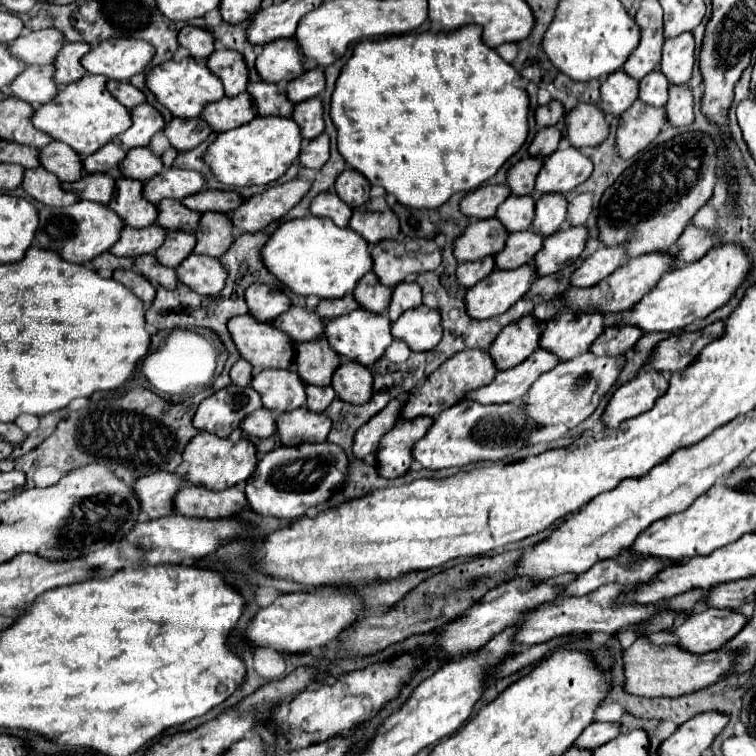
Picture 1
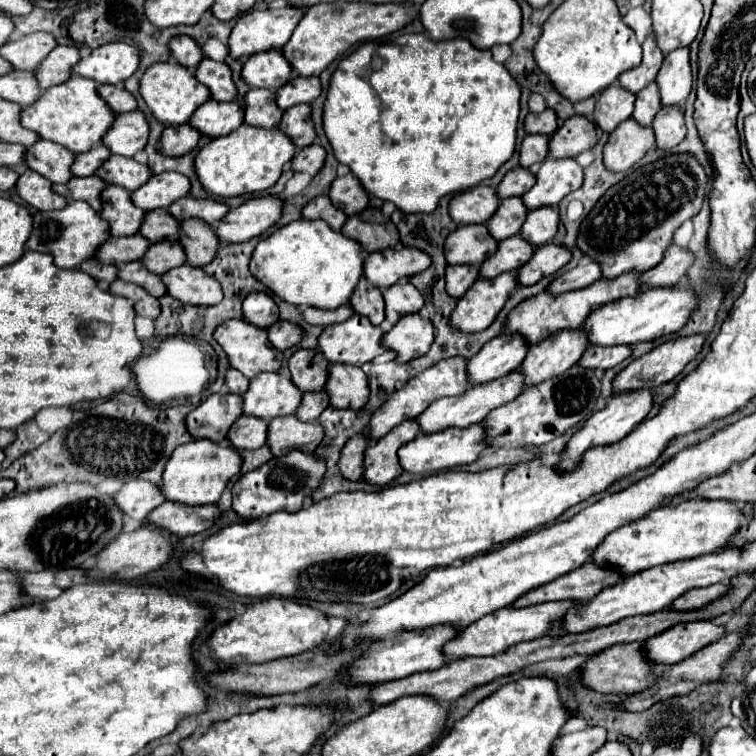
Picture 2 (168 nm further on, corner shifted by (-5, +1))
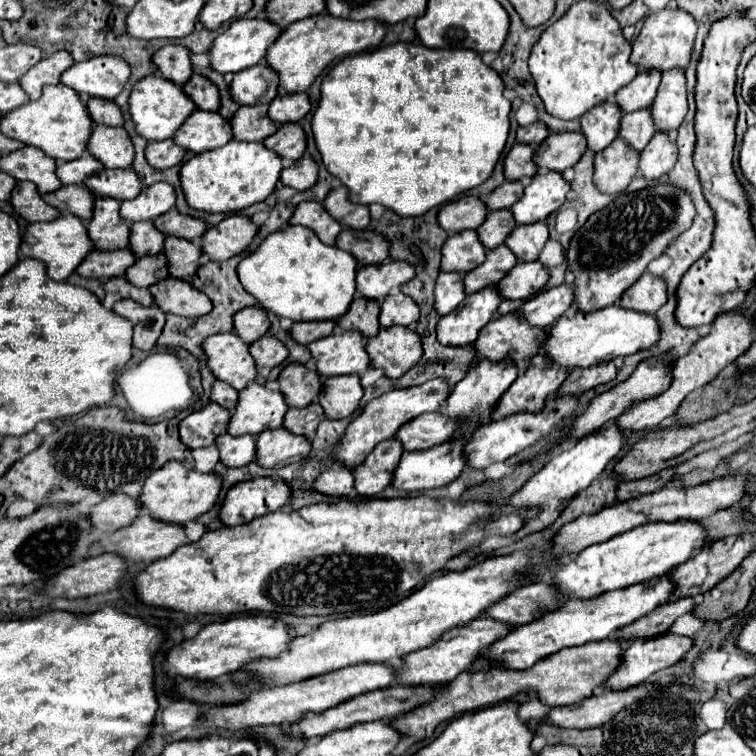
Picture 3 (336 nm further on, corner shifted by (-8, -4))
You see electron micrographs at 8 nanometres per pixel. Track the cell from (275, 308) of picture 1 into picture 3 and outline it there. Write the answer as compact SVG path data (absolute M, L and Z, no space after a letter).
M249 306L249 308L239 310L235 314L233 324L235 324L237 336L247 344L253 344L255 340L259 340L271 326L267 312L263 308L257 308L257 306Z

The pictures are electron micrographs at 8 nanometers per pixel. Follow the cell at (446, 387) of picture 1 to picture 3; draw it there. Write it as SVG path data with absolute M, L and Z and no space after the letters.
M435 378L429 380L427 384L419 384L419 386L411 386L411 388L395 388L375 400L371 400L365 410L359 414L357 420L353 420L345 434L339 440L339 448L335 452L335 458L341 460L345 466L357 466L361 464L369 452L383 440L389 440L395 436L395 432L407 422L413 420L415 416L423 414L423 412L441 412L447 406L447 398L449 398L449 384L445 378Z

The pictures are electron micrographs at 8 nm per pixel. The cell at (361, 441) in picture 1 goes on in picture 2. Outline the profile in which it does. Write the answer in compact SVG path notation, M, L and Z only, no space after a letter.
M364 433L352 437L340 451L338 469L340 475L348 481L358 481L362 477L362 461L364 461L364 449L368 447L368 437Z

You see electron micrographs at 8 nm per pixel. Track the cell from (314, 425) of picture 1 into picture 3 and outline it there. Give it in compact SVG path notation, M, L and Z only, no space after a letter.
M277 428L257 436L257 464L263 468L281 468L307 458L311 442L305 436Z

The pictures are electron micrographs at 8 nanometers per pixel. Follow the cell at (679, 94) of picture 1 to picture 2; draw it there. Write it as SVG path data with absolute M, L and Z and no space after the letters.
M662 107L654 117L652 129L656 135L656 149L668 151L676 147L686 135L682 109L680 107Z

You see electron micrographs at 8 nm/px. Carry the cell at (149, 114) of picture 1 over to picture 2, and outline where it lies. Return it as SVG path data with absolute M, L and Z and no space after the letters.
M130 111L128 115L116 115L110 131L104 135L104 145L112 155L132 157L136 151L144 149L148 141L148 123L140 111Z

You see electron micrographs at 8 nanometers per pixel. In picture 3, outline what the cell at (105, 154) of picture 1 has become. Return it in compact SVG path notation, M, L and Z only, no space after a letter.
M83 154L77 160L59 164L57 166L57 176L63 184L83 184L87 176L91 176L95 172L101 172L101 170L103 170L103 164L99 160L95 160L89 154Z

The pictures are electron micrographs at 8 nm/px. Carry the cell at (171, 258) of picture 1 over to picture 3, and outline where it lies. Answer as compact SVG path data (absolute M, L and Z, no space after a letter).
M155 254L155 256L143 256L125 272L127 280L131 280L135 286L149 288L151 284L163 280L169 276L169 260L167 256Z

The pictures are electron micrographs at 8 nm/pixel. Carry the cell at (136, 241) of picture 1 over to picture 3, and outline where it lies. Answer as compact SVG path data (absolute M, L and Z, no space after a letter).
M129 248L123 250L93 250L77 268L81 276L111 278L123 276L129 266L135 264L135 254Z

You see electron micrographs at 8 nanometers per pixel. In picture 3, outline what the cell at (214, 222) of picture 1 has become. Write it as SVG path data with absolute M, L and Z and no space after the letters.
M167 236L163 252L171 260L171 276L191 280L197 274L203 254L199 244L179 236Z

